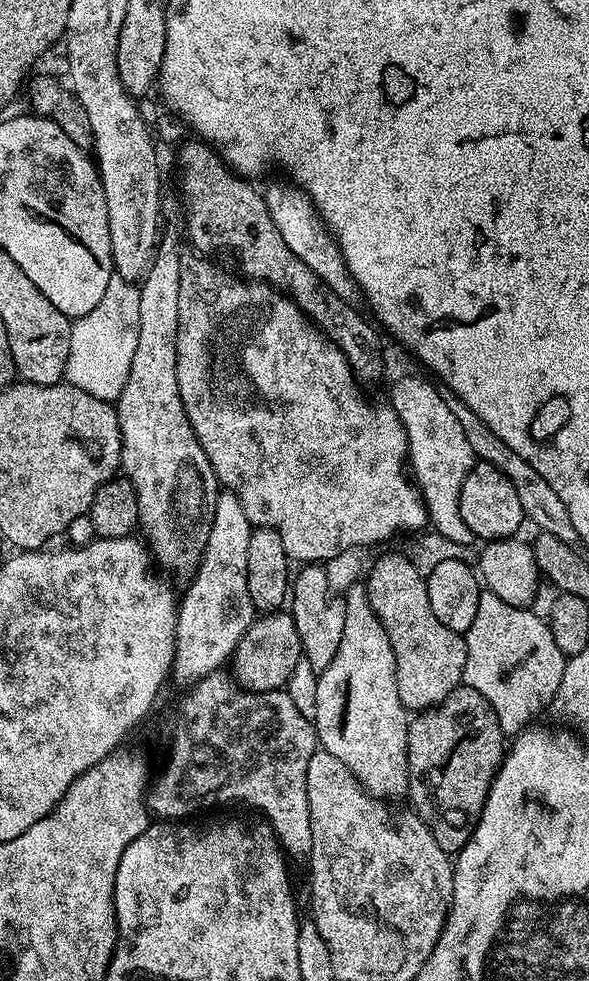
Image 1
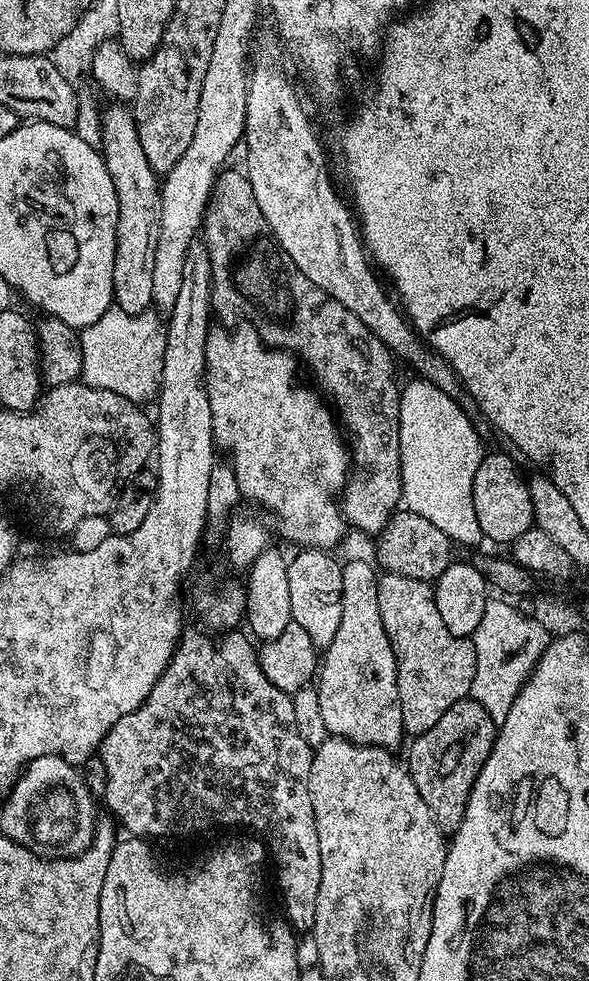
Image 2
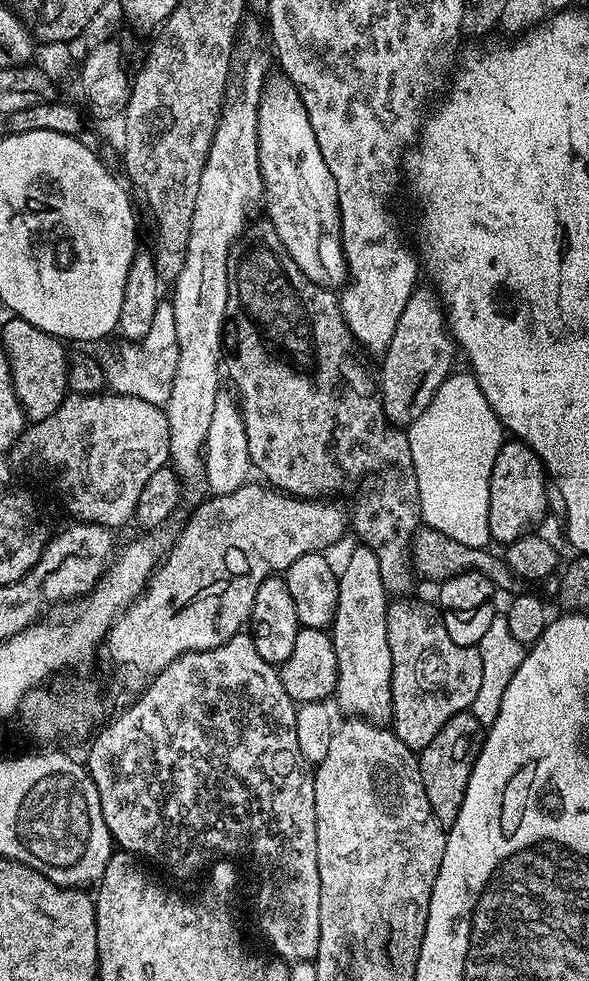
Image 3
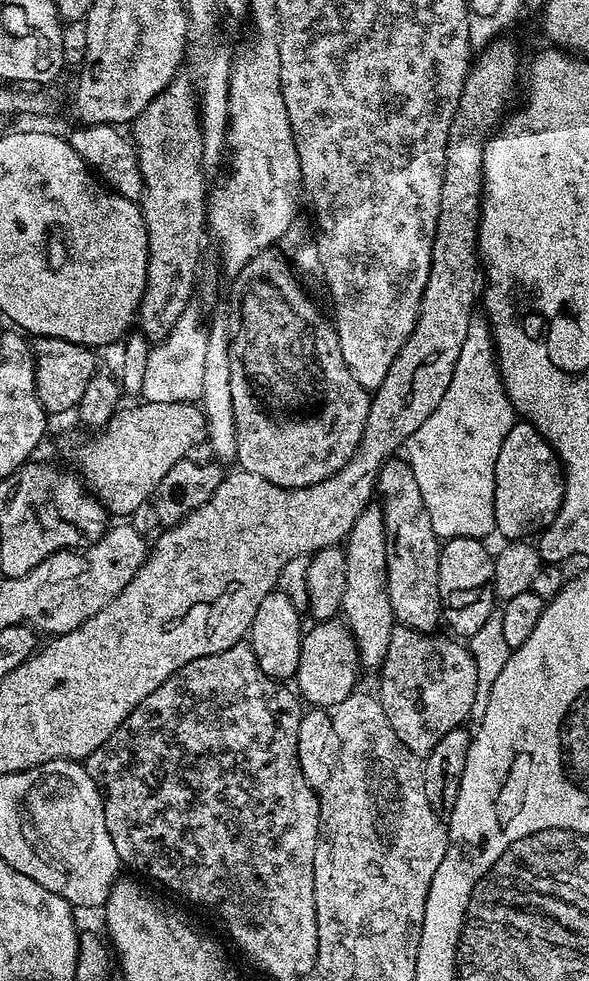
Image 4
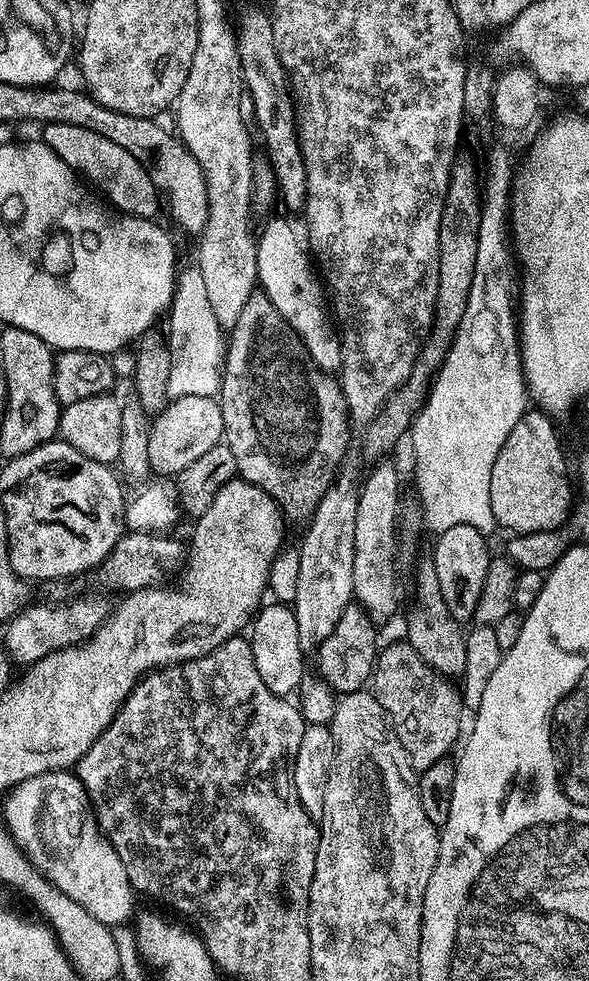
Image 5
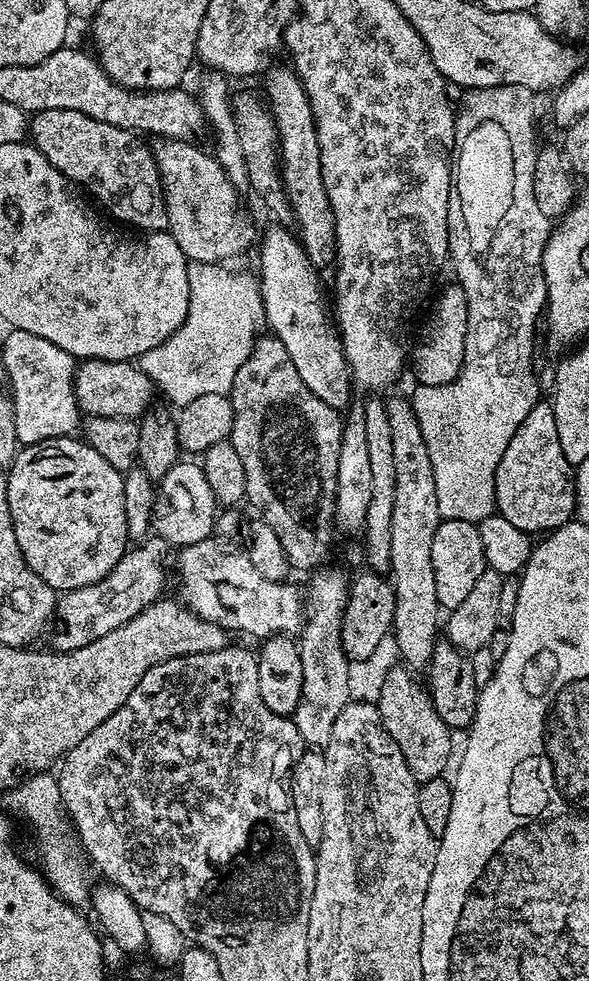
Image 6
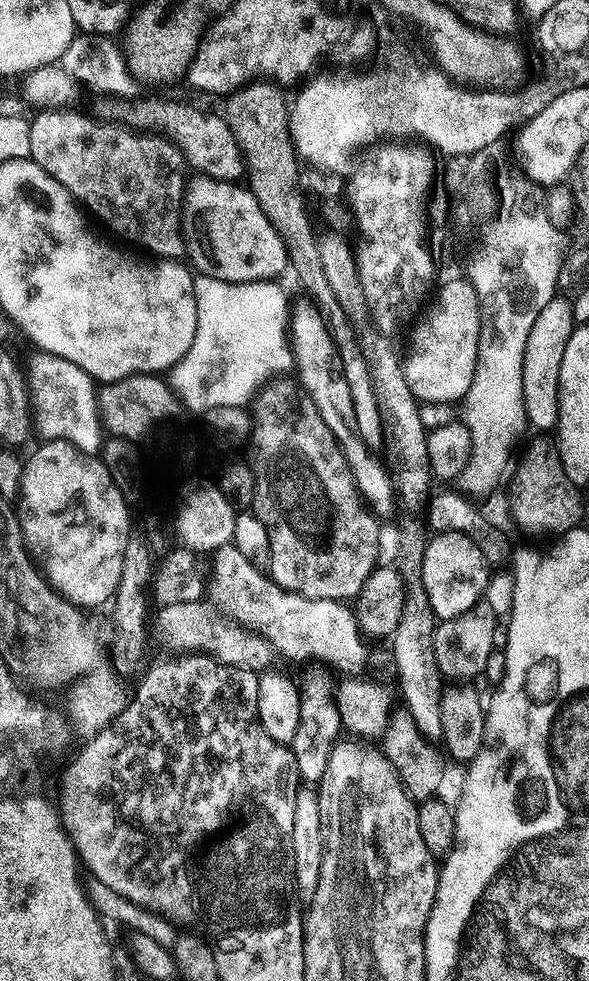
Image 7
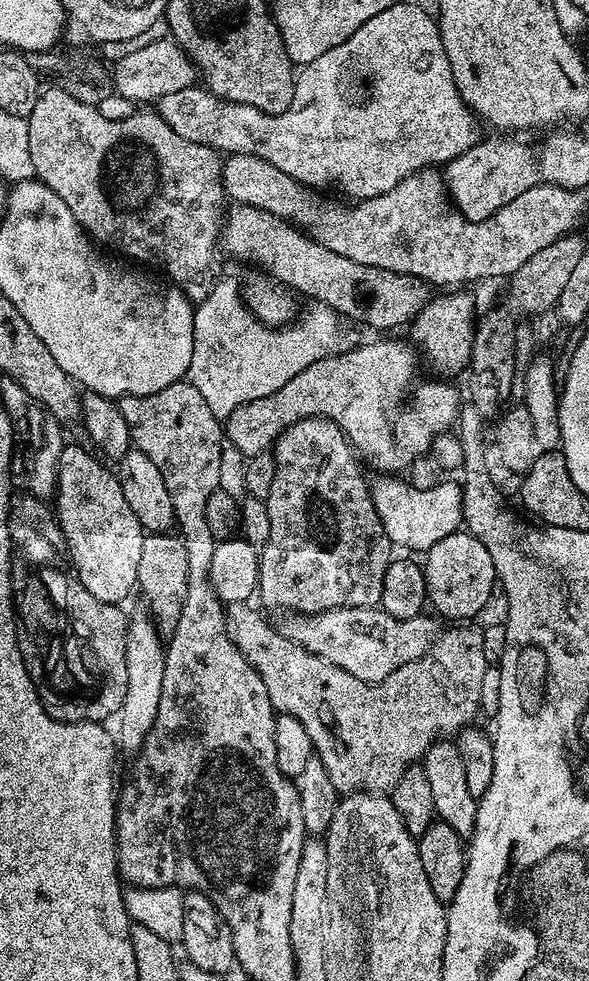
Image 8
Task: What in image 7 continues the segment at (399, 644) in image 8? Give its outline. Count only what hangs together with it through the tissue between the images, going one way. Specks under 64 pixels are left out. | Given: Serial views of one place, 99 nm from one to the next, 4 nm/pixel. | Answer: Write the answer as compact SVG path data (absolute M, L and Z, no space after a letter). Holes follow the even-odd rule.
M233 543L216 550L214 559L216 559L215 602L238 623L266 638L279 655L281 652L288 660L321 660L322 663L344 672L340 674L364 672L362 670L368 660L369 641L360 629L355 611L347 603L338 600L315 600L297 592L286 591L274 583L271 576L261 571L257 565L250 563L242 554L242 550L238 550Z

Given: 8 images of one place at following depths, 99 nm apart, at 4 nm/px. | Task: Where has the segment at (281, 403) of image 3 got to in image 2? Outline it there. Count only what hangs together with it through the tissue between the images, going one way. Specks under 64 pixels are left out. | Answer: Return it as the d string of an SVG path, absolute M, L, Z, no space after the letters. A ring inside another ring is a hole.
M221 171L216 178L214 195L204 214L202 223L202 244L208 249L212 263L212 302L217 309L233 308L241 312L243 319L251 323L265 344L287 350L304 360L316 375L315 383L334 405L338 420L346 429L350 440L350 456L360 469L349 475L344 488L344 500L339 501L345 521L370 538L376 538L394 512L401 507L404 495L402 484L402 458L398 436L398 410L400 409L400 388L392 379L397 365L390 349L357 316L350 314L342 302L338 302L326 290L314 286L298 266L280 249L266 222L266 214L258 207L254 198L254 186L243 171Z

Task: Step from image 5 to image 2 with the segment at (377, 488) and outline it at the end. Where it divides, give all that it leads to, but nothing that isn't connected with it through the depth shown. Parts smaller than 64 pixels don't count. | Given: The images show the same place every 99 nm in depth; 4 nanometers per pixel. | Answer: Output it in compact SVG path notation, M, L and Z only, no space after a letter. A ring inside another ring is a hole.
M352 560L342 567L342 622L334 642L323 649L322 663L318 668L318 702L322 705L322 718L326 722L329 737L341 736L355 744L374 744L378 748L396 750L406 740L402 722L402 706L398 698L398 678L396 677L396 659L386 638L382 626L382 614L378 614L378 568L375 563L364 560Z

